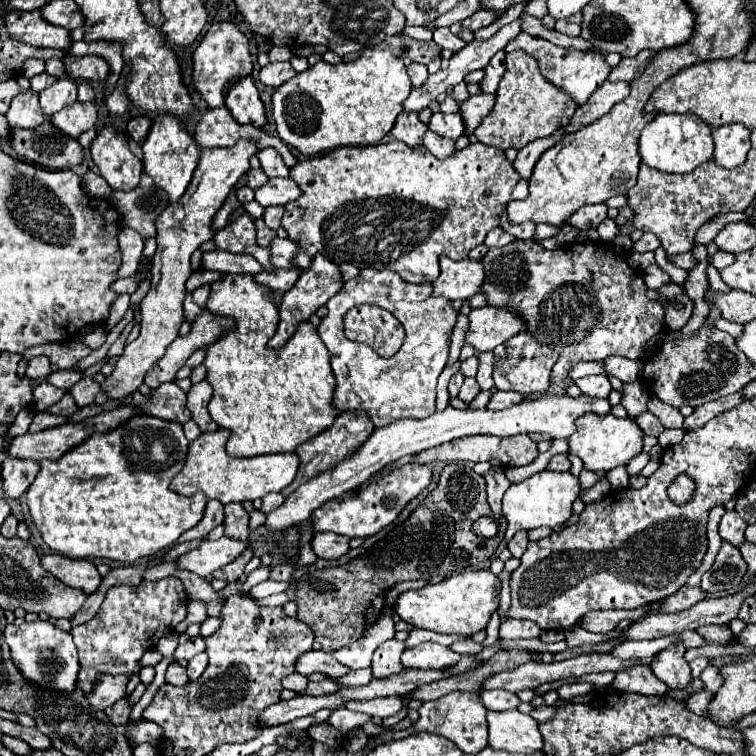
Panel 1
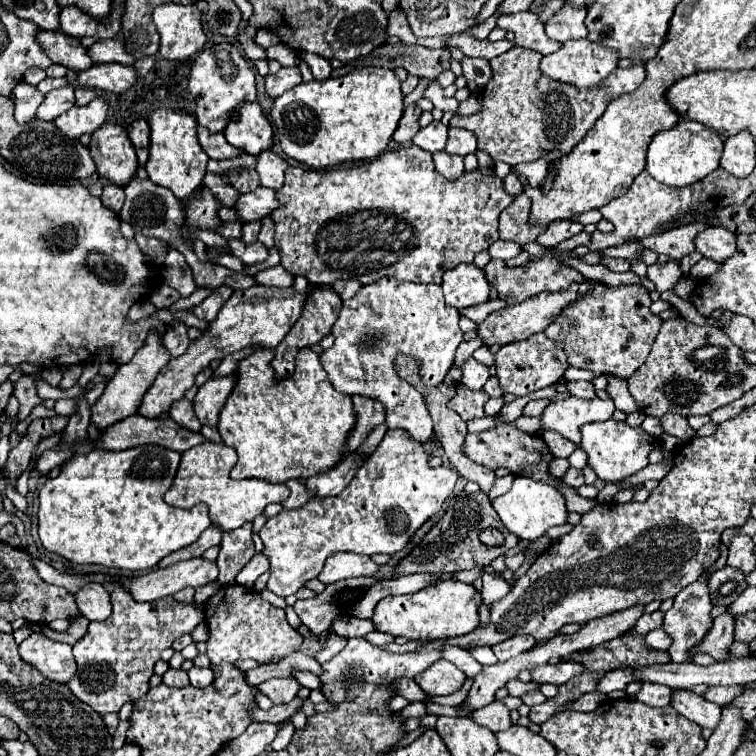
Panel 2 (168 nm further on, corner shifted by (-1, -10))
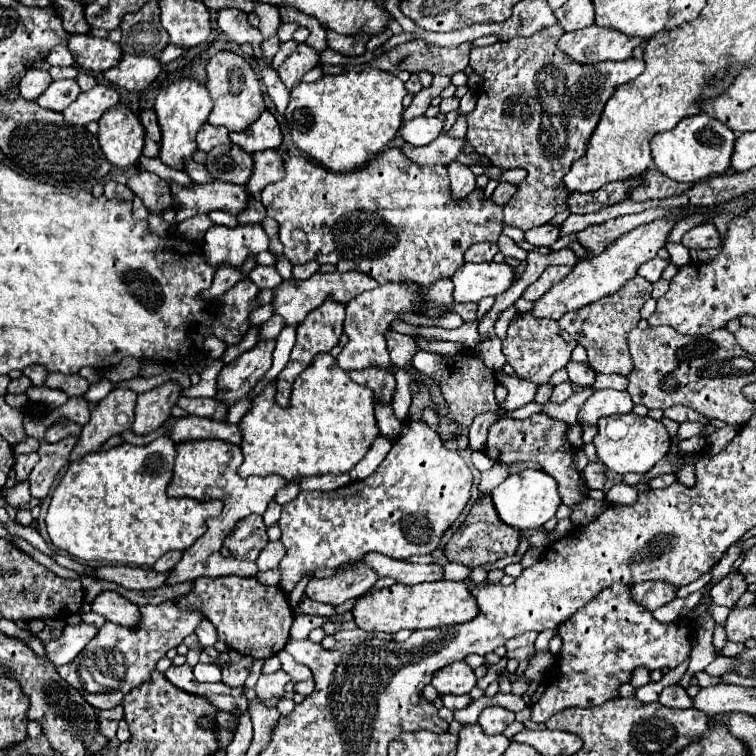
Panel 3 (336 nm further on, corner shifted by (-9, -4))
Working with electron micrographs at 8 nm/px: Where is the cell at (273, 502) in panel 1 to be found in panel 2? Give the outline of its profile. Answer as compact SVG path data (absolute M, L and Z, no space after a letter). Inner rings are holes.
M291 479L285 485L291 491L291 495L287 497L287 501L283 501L285 509L299 509L303 503L307 503L311 499L311 493L307 491L307 487L303 483L299 483L297 479Z

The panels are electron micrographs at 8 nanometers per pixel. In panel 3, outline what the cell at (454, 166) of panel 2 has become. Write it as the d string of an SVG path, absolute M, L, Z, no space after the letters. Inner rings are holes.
M451 161L447 165L447 171L449 171L449 179L451 179L453 197L463 199L465 195L469 195L475 189L475 175L469 165L463 165L459 161Z

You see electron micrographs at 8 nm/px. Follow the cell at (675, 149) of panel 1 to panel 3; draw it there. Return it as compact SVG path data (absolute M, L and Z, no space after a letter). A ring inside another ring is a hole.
M699 113L683 119L675 129L655 135L655 139L651 141L651 153L655 167L673 181L699 183L705 177L719 175L729 167L733 155L733 141L735 133L729 127L709 117L707 113Z

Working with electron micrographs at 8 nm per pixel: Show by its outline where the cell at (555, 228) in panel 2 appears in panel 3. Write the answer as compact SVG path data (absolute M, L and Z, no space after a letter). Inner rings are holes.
M543 225L543 227L535 227L535 229L529 229L525 233L525 239L531 243L531 245L553 245L557 239L559 239L559 225Z

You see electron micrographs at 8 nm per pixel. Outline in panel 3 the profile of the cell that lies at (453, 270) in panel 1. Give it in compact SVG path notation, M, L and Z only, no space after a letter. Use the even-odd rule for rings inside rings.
M465 263L451 277L455 283L453 299L461 301L481 301L487 295L501 295L513 283L513 269L507 263Z

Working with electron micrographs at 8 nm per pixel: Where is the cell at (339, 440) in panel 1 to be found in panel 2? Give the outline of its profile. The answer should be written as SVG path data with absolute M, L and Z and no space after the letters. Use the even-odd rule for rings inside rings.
M353 395L353 405L355 405L355 413L357 413L357 425L349 435L347 451L359 449L363 445L363 441L367 439L367 435L371 433L371 429L385 421L385 411L383 411L385 407L377 399Z

